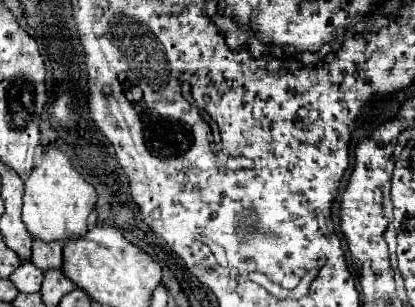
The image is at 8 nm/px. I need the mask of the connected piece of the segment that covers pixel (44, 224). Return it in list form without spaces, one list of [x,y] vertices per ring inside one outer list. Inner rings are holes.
[[[46,148],[38,166],[32,168],[24,180],[24,208],[22,220],[28,232],[46,242],[66,240],[68,236],[82,236],[88,228],[88,214],[96,202],[96,190],[72,166],[70,158],[60,148]]]

